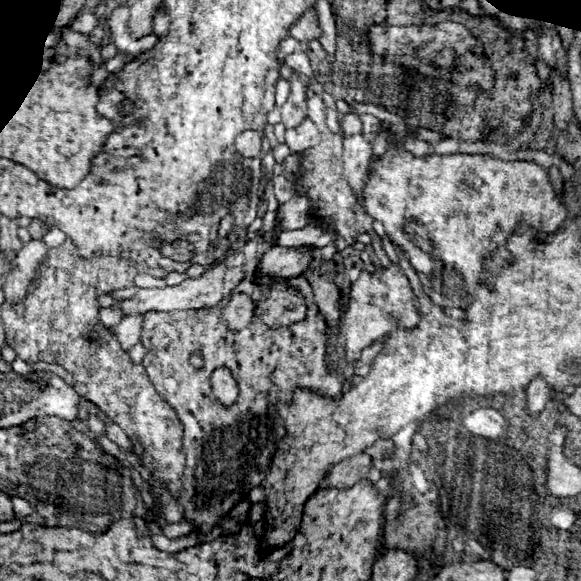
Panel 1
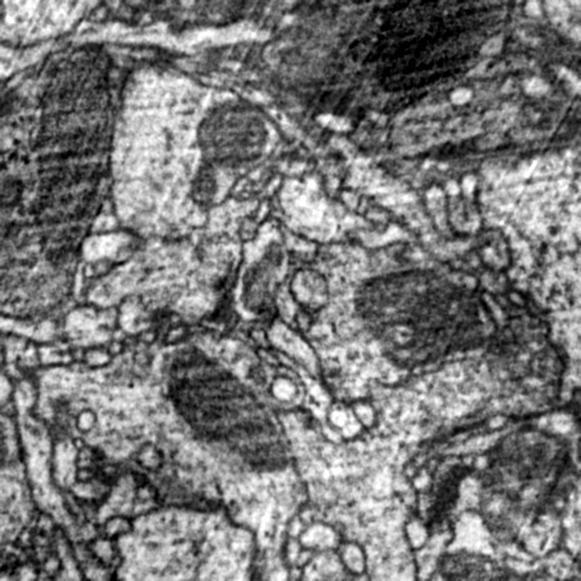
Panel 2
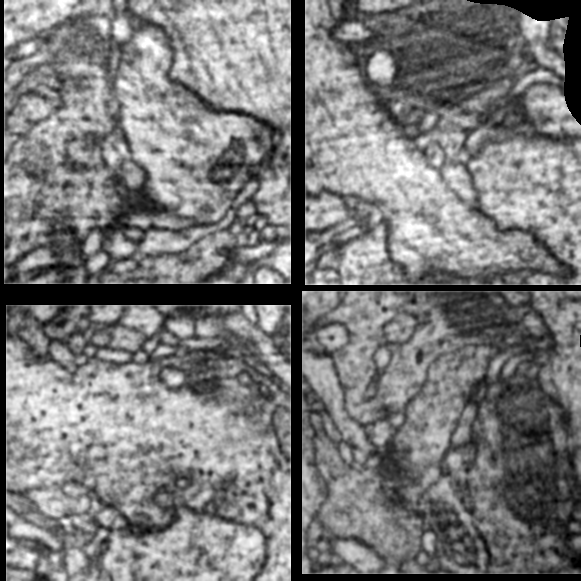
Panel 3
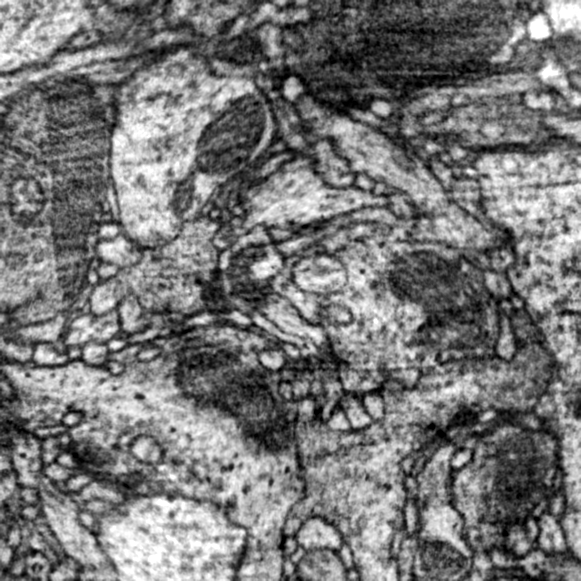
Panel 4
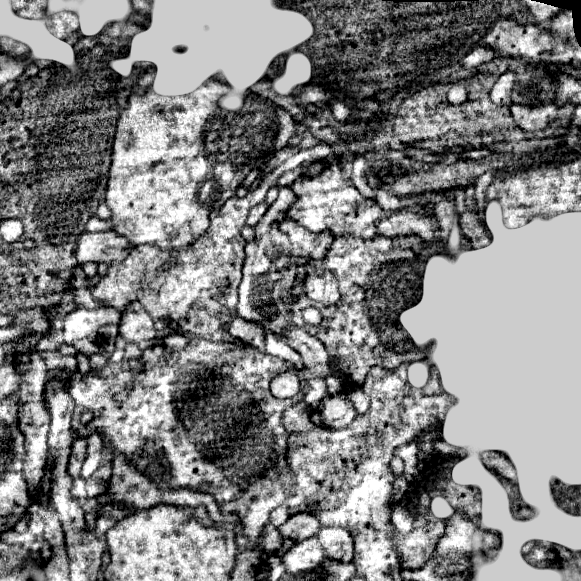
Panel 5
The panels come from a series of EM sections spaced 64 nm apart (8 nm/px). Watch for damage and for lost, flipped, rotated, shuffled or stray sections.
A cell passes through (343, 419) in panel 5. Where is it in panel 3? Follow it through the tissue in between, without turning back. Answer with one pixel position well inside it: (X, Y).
(380, 434)

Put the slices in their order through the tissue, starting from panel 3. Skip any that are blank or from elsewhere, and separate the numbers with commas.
3, 1, 4, 2, 5

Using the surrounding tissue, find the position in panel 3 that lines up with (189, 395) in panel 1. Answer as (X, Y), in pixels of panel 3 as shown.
(415, 354)

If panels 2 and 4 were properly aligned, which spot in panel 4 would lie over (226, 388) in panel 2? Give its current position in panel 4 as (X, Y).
(237, 372)

